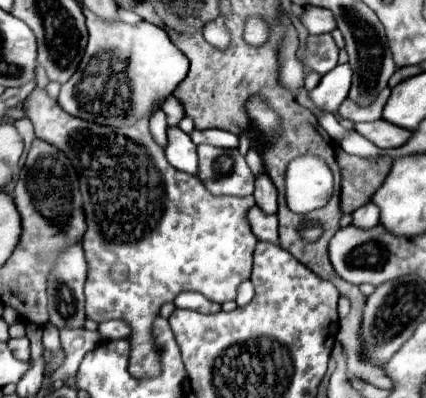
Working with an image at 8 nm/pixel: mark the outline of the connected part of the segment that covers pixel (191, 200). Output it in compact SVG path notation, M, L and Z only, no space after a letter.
M35 90L31 92L29 96L29 112L27 112L29 120L33 122L33 128L35 128L35 136L41 138L41 140L49 140L53 142L53 146L57 146L59 150L63 150L69 160L73 162L77 174L79 174L79 184L81 184L81 194L83 194L83 210L85 210L85 216L87 216L87 232L83 236L83 250L85 250L85 258L87 258L87 264L89 264L89 272L87 272L87 282L85 282L85 312L87 312L87 318L95 320L97 324L99 322L105 322L105 320L123 320L131 326L131 334L129 334L129 374L137 380L141 378L155 378L161 374L161 352L155 344L155 338L153 338L153 322L155 318L159 316L159 308L165 304L165 302L173 302L181 292L199 292L203 294L205 298L213 300L213 302L227 302L227 300L235 300L237 296L237 288L251 278L251 266L253 266L253 250L255 250L255 244L259 242L257 236L253 234L251 230L251 224L247 220L247 212L255 206L253 202L253 196L249 198L233 198L233 196L213 196L205 190L205 186L191 174L187 172L181 172L181 170L175 170L165 154L163 154L163 148L153 140L151 132L149 132L149 116L143 116L139 118L135 124L131 126L101 126L101 124L93 124L93 122L87 122L87 120L81 120L81 118L75 118L75 116L69 116L67 112L61 110L61 106L51 100L45 90Z

